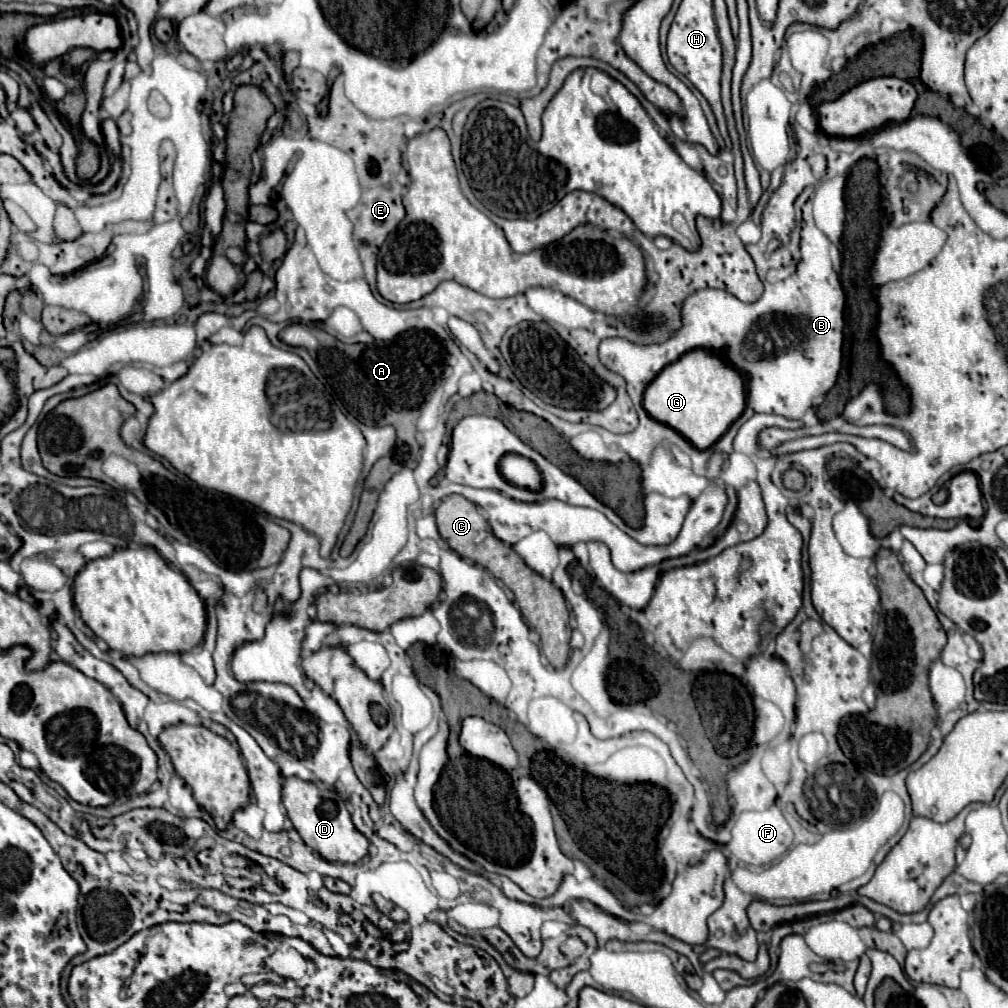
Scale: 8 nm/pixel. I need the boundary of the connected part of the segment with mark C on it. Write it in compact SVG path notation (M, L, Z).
M462 495L446 497L436 507L434 515L436 515L440 537L450 545L452 551L456 551L458 555L474 561L476 565L482 565L482 567L490 569L492 575L496 579L500 579L514 593L516 605L522 611L522 617L542 637L540 641L542 641L544 657L548 659L548 663L554 669L562 669L566 665L566 661L568 661L568 655L570 655L568 641L570 641L572 629L568 625L570 613L568 613L568 607L566 607L566 601L564 601L564 595L560 593L560 589L556 589L550 581L546 581L544 577L534 573L520 559L520 555L516 555L516 551L510 545L506 545L500 539L496 539L492 535L492 529L486 523L486 519L476 509L476 505L470 503L468 499L464 499Z

